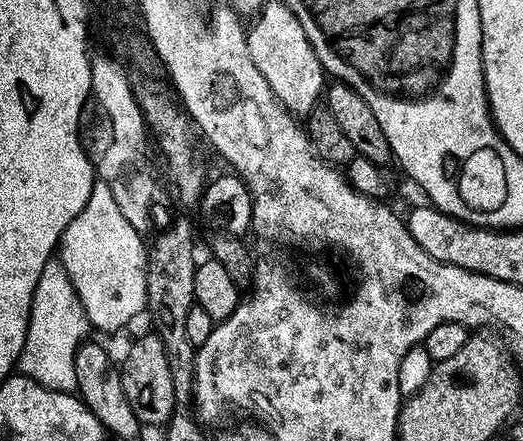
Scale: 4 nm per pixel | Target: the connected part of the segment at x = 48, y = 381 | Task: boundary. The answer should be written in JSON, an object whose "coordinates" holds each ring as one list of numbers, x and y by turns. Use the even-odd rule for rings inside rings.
{"coordinates":[[49,261,38,277,38,285,32,294,30,321,26,329,26,345,22,345,19,374,38,381,51,391,76,391,74,357,80,344,89,338,90,324,82,301,59,261]]}

